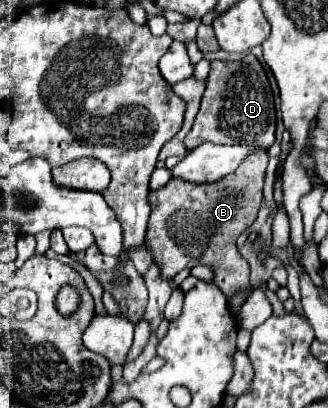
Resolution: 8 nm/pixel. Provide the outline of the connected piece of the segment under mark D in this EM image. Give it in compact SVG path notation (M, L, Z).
M247 54L241 60L225 62L213 60L211 74L207 78L207 90L201 98L199 114L193 122L193 128L185 136L187 150L203 142L215 144L247 144L257 148L271 148L275 142L275 104L269 80L263 66L253 54Z

